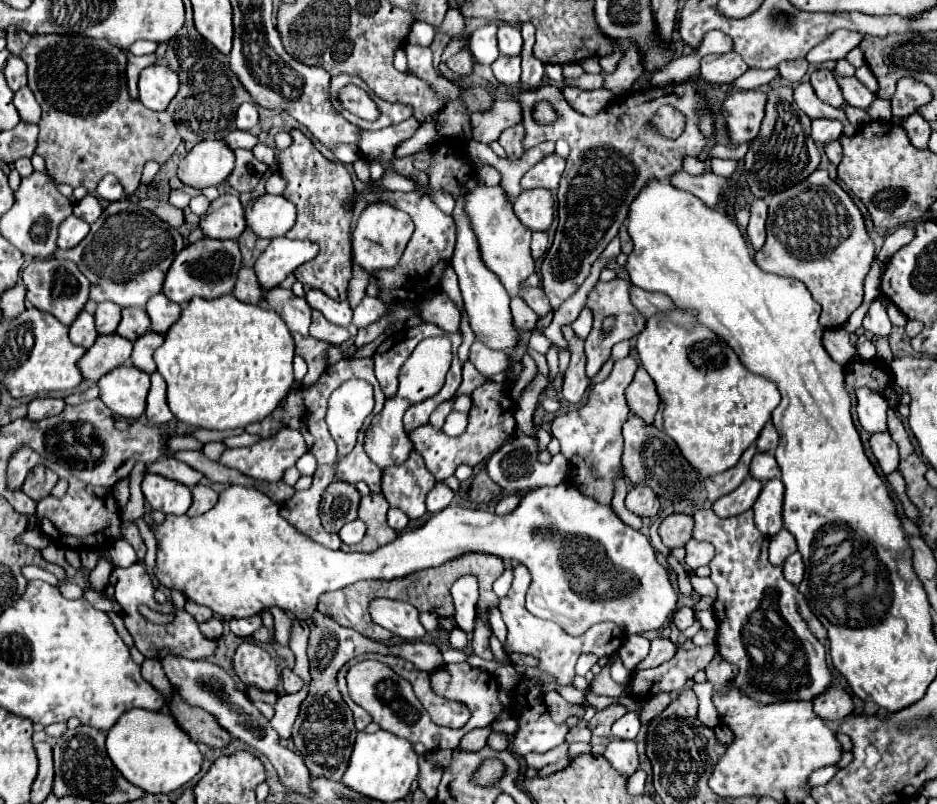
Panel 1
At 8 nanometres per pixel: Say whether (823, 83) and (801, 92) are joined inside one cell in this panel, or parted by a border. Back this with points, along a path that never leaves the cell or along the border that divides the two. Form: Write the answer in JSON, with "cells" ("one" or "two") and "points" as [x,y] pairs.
{"cells":"two","points":[[809,81],[812,84],[812,87],[814,88],[816,95],[824,103],[827,103],[828,105],[831,105],[835,108],[841,108]]}

